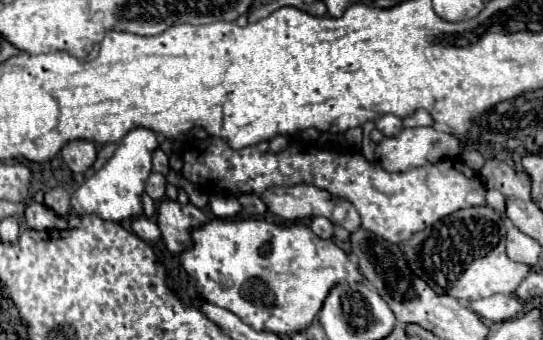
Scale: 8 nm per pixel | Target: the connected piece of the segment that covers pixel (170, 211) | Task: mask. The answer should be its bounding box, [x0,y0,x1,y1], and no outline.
[156,199,206,253]

